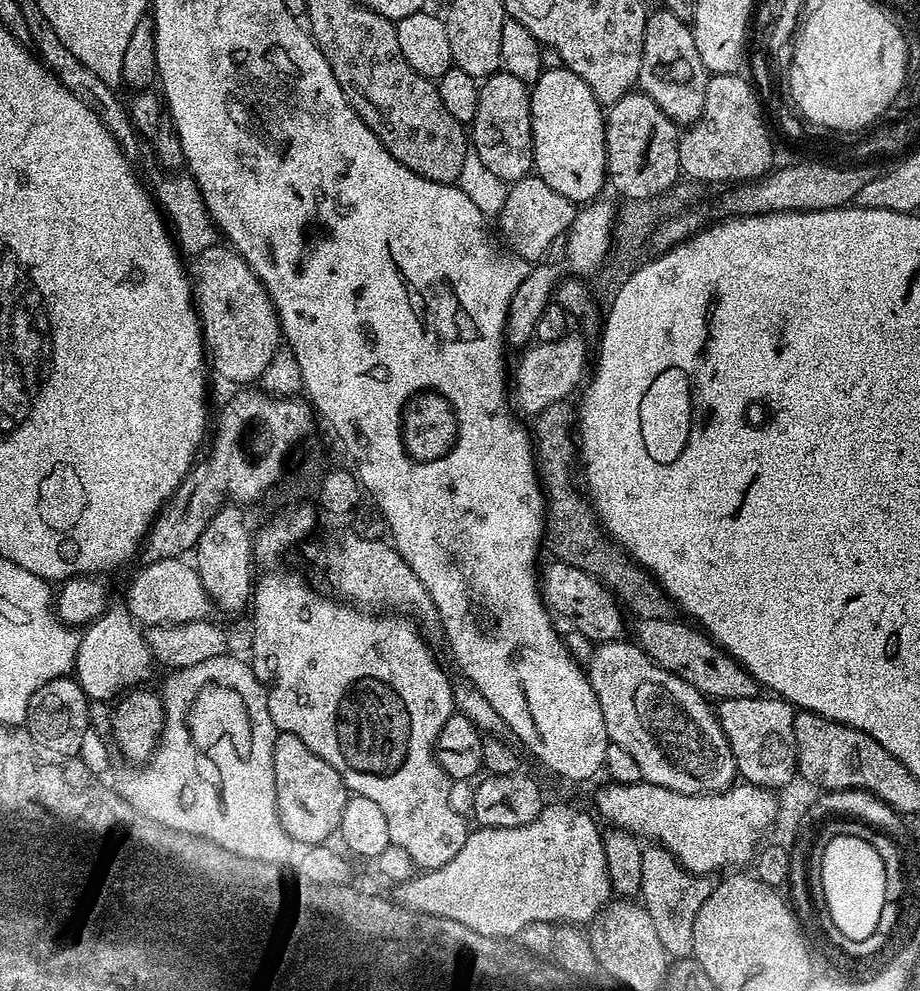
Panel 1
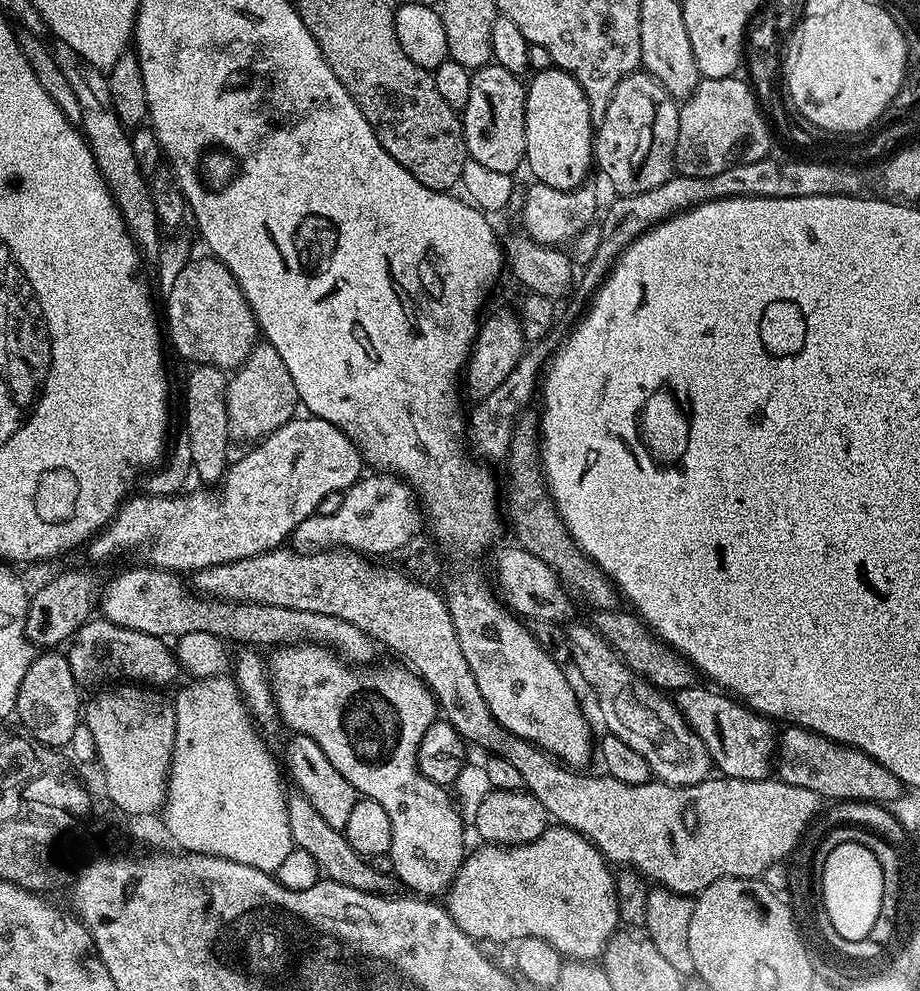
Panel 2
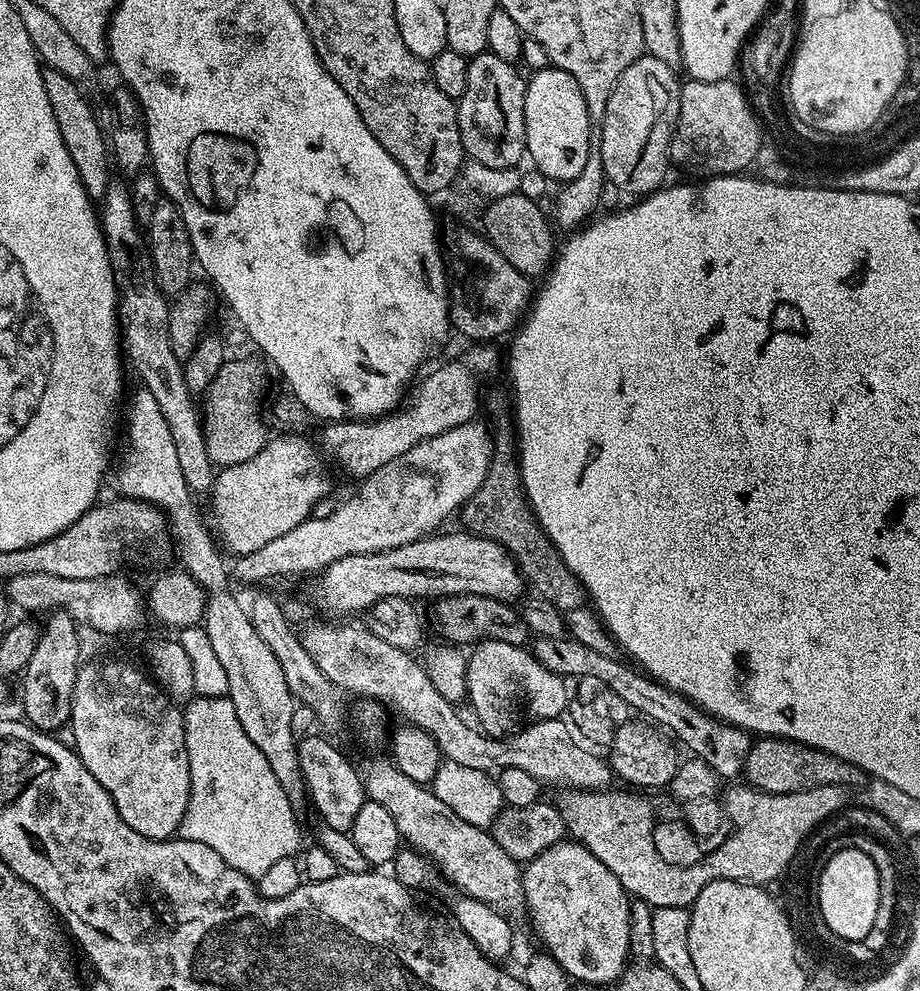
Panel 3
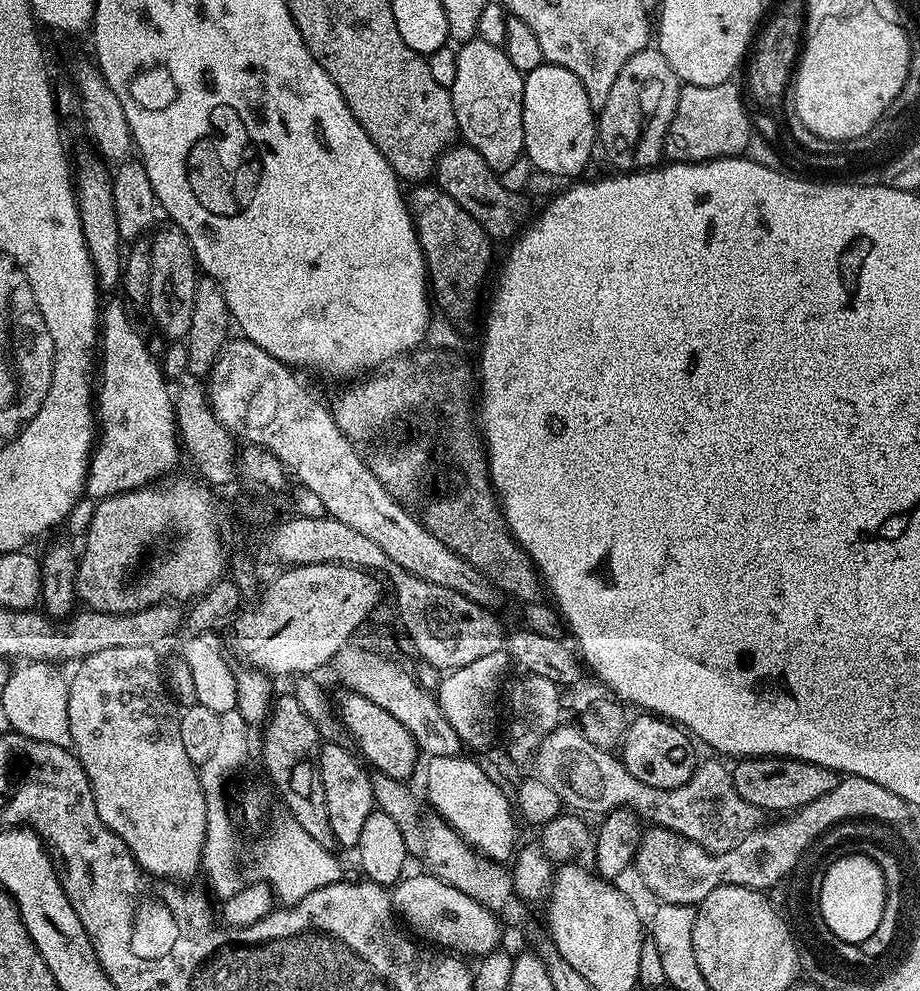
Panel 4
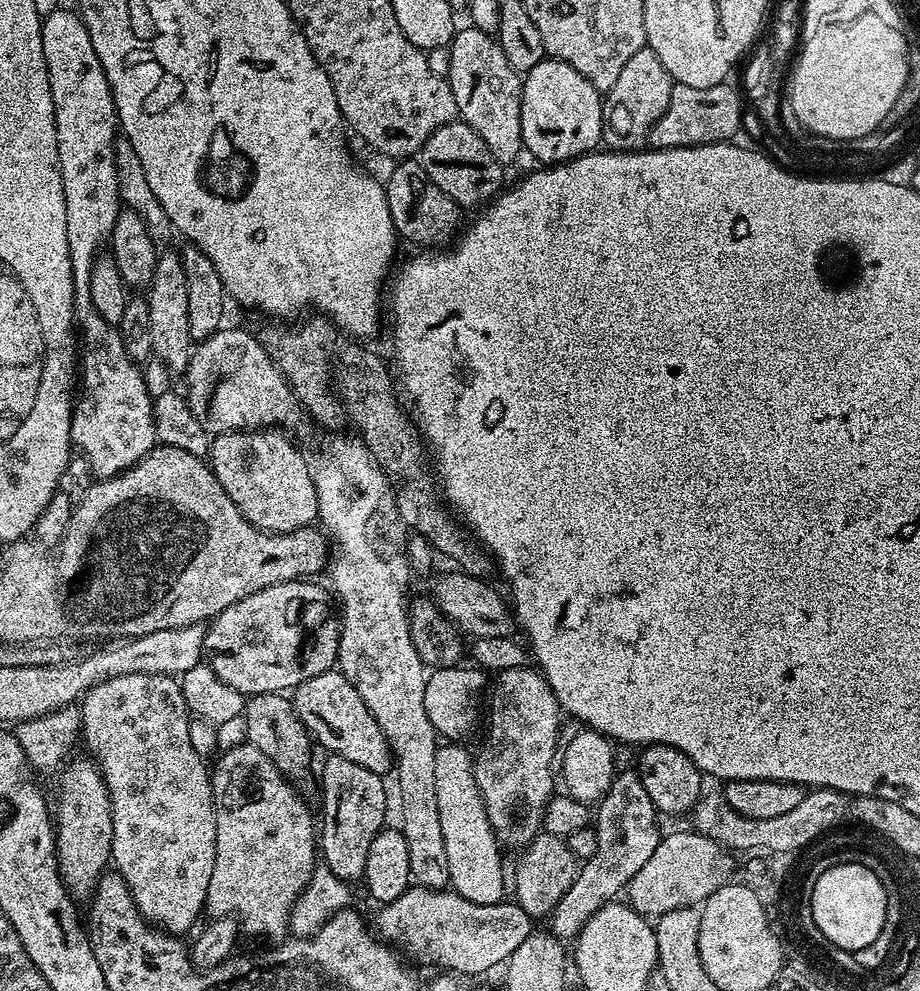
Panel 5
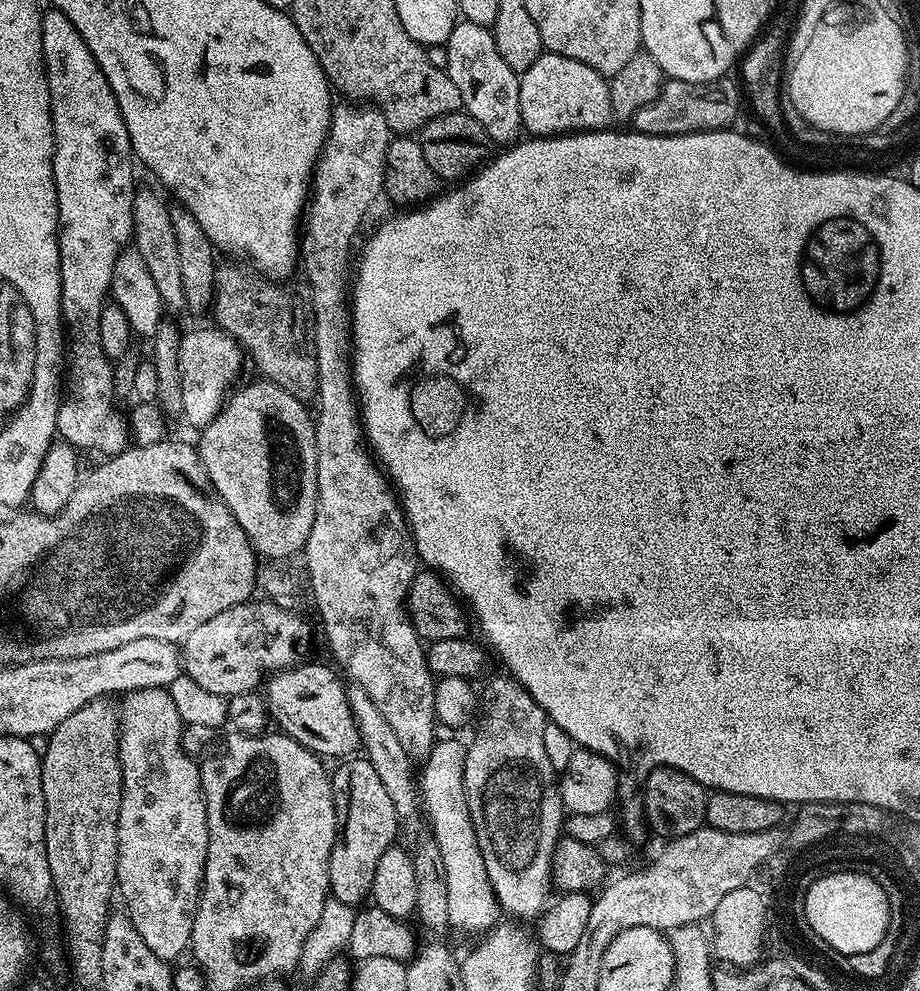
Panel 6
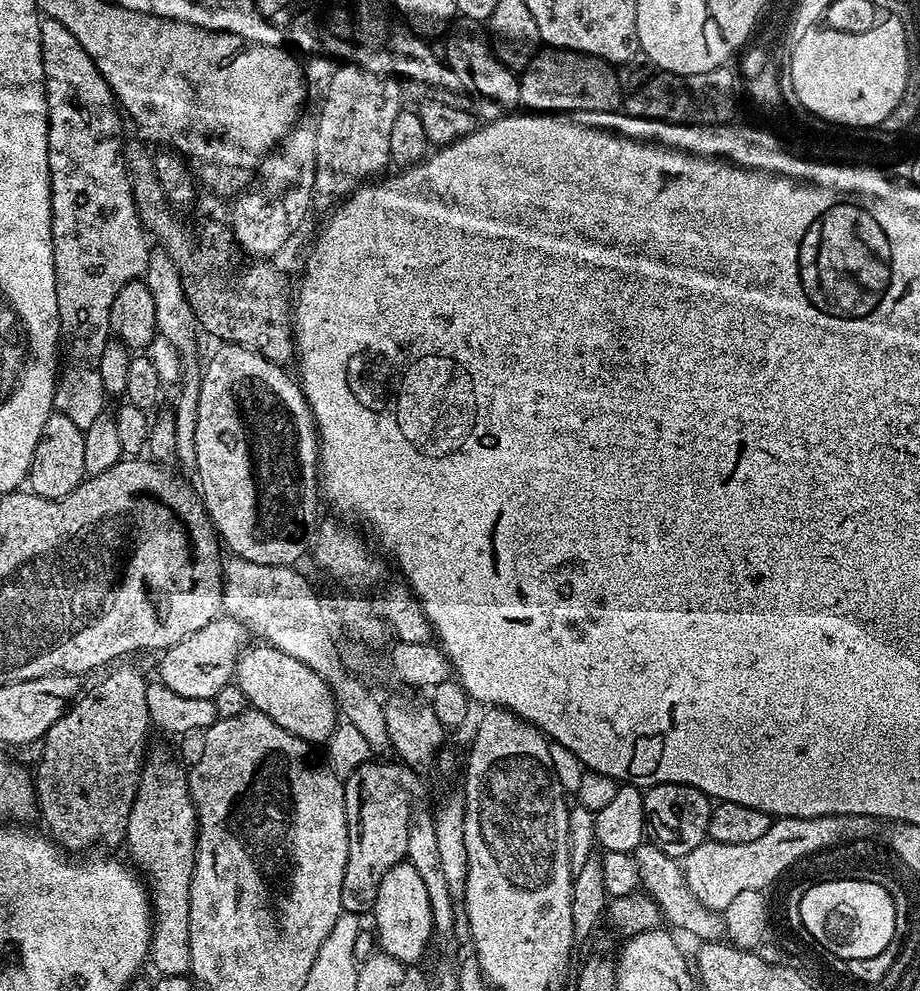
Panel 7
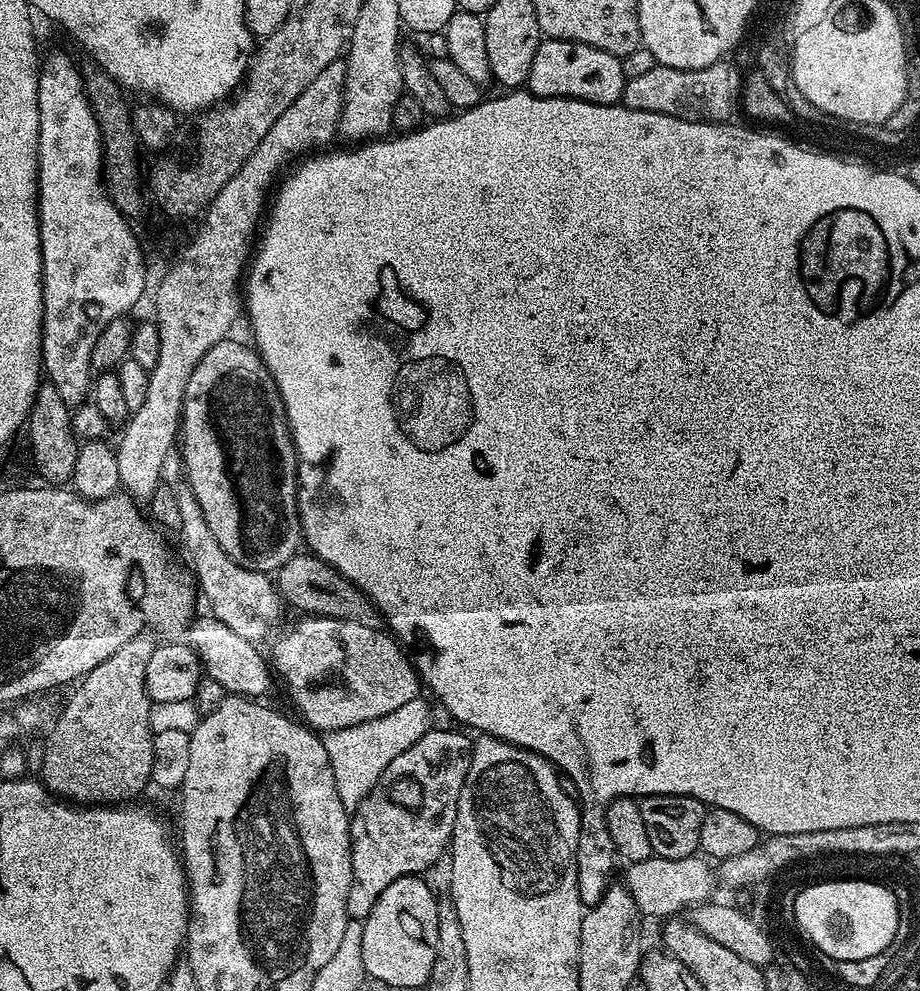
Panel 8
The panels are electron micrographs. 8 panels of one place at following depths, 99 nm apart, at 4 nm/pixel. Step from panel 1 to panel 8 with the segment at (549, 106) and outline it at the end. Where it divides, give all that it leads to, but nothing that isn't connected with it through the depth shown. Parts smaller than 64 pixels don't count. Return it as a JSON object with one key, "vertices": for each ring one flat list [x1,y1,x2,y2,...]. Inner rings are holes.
{"vertices":[[544,38,534,54,534,66,530,66,526,88,536,96,565,96,591,104,614,104,620,100,625,82,620,61,621,57,589,44]]}

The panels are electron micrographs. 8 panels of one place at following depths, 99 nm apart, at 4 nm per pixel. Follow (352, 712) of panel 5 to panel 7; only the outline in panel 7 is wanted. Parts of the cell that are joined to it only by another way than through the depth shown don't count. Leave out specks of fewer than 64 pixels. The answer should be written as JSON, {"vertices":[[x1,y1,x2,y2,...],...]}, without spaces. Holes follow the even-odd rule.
{"vertices":[[271,646,259,647,245,647,240,653,240,661,236,664,234,682,242,690,242,694,246,694,249,705,255,711,266,714,266,718,270,718,278,726,282,726,282,730,302,738,308,745,327,745,338,725,336,698,327,682,318,674,314,674,314,670,310,670,310,666,306,666,299,658,290,658,290,654,282,654,282,650]]}

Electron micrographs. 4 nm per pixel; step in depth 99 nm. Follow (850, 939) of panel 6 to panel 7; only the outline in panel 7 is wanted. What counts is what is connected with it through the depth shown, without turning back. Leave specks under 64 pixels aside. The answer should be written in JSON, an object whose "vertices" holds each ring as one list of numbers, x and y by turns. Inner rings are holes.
{"vertices":[[824,878,821,884,808,884,801,900,800,916,806,930,818,943,840,962,850,959,873,958,891,946,898,927,895,924,896,902,882,886,872,881,862,881,859,878]]}

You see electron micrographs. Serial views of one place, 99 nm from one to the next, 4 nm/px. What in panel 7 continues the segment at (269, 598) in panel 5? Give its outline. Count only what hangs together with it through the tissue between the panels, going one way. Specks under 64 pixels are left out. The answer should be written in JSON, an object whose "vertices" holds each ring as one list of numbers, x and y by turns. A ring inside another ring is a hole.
{"vertices":[[227,614,210,621,202,630,194,630,190,638,182,638,174,646,163,649,160,660,159,683,170,686,170,690,186,698,206,698,215,700,222,686,233,683,236,664,240,653,246,647,246,629,242,622]]}

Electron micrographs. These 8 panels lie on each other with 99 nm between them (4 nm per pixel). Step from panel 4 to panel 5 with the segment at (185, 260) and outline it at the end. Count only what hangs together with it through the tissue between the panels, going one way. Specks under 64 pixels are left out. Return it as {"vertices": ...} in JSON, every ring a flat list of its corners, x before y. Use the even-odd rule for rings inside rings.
{"vertices":[[175,252,161,253,155,264,155,272,146,290,150,314,152,353,167,366,174,376,183,375,188,368,193,340,188,326,188,288,184,276,181,255]]}

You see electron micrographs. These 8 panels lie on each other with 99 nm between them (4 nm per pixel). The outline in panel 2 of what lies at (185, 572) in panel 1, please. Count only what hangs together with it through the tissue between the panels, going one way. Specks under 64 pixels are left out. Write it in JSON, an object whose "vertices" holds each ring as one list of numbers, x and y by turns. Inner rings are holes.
{"vertices":[[143,566,144,568,132,568,129,572,120,572,112,581,105,583,98,605,103,619,118,625,119,628,129,628,135,632,141,632,147,636,161,638,179,638,186,634,205,632,214,634,225,642,238,640,242,646,260,646,256,644,272,644,271,646,283,646,286,644,322,644,331,648,345,661,355,665,364,666,368,660,378,651,372,637,367,636,358,626,346,622,342,618,334,618,330,614,314,614,310,610,290,610,282,606,266,606,265,604,238,604,235,600,217,600,206,595,193,594,186,587,179,575,174,572,165,572,163,568]]}

